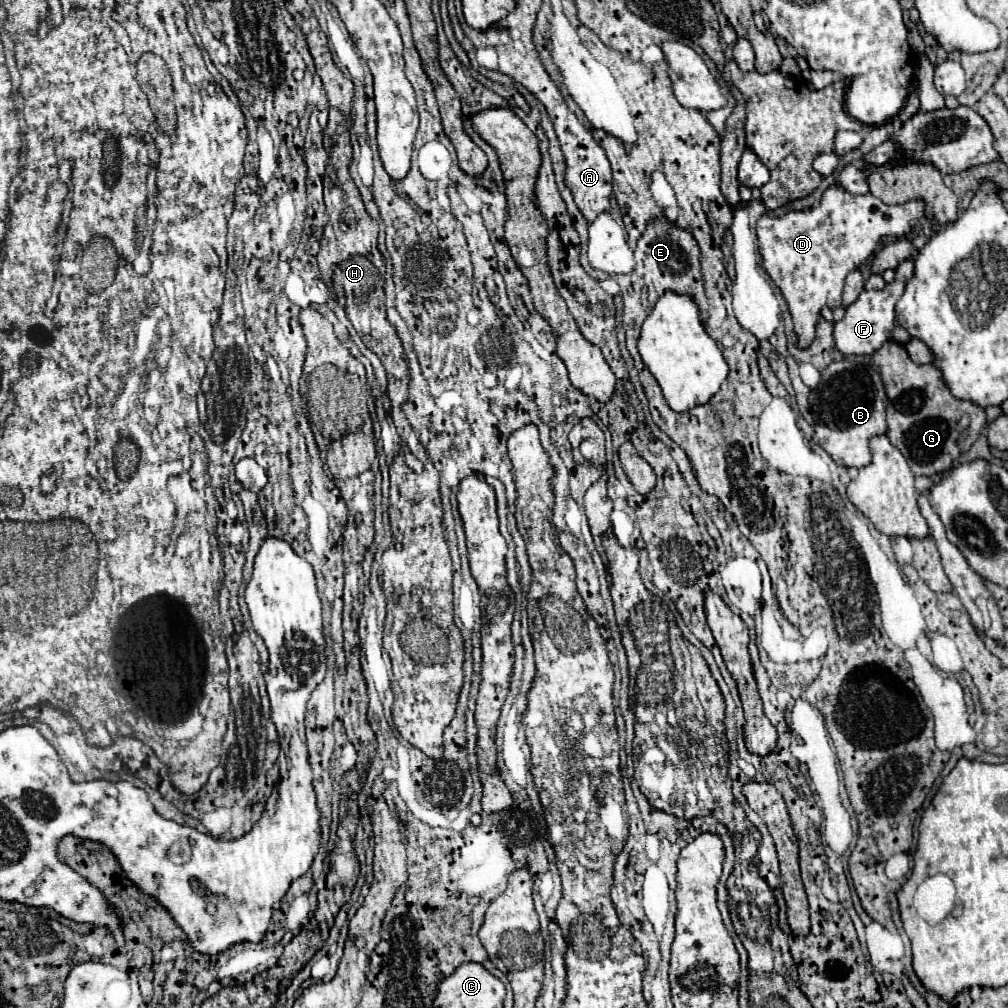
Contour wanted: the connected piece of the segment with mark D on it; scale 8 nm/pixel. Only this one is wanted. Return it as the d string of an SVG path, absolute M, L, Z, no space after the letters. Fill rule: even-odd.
M829 187L823 193L819 207L809 211L791 211L785 217L769 217L763 215L757 221L757 237L763 255L763 269L781 289L789 311L793 315L795 333L799 335L799 347L807 347L815 339L815 325L821 319L821 307L839 307L841 293L845 285L847 273L859 269L879 247L881 237L905 237L915 227L915 223L925 215L923 201L909 201L903 205L885 205L881 199L867 195L851 195L845 189Z

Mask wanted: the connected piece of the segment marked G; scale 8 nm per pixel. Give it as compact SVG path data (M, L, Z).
M897 341L883 345L873 357L873 365L885 383L889 397L887 405L887 423L889 423L889 441L903 453L915 477L933 475L945 469L951 469L953 461L965 453L981 435L981 429L987 427L985 409L973 401L955 399L943 381L941 371L933 365L917 365L907 355L905 347Z

